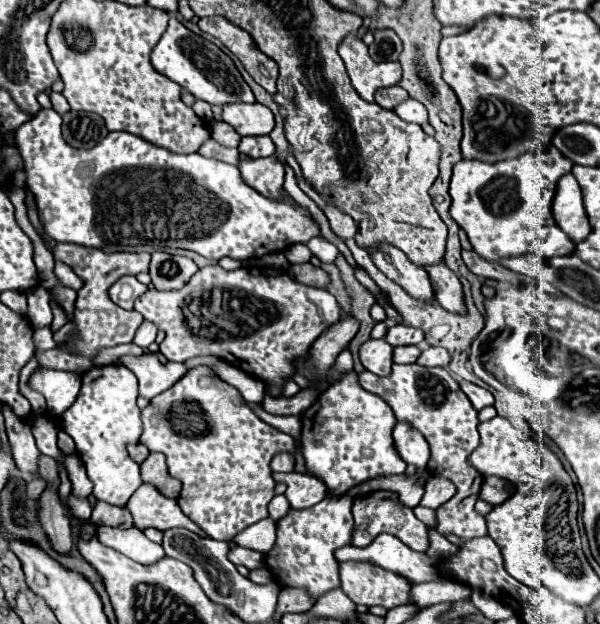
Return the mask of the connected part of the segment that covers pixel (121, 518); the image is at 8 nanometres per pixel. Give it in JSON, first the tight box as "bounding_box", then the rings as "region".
{"bounding_box":[90,502,132,528],"region":[[[98,502],[96,508],[92,510],[90,522],[98,524],[98,526],[108,524],[108,526],[118,526],[118,528],[130,528],[132,516],[126,508],[116,508],[116,506],[110,506],[106,502]]]}

